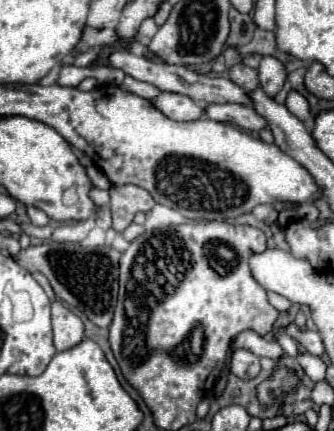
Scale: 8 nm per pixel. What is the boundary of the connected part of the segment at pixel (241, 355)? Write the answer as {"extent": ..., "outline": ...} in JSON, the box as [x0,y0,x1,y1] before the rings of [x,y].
{"extent":[230,350,260,380],"outline":[[[234,350],[230,370],[242,380],[252,380],[260,374],[260,358],[248,350]]]}

